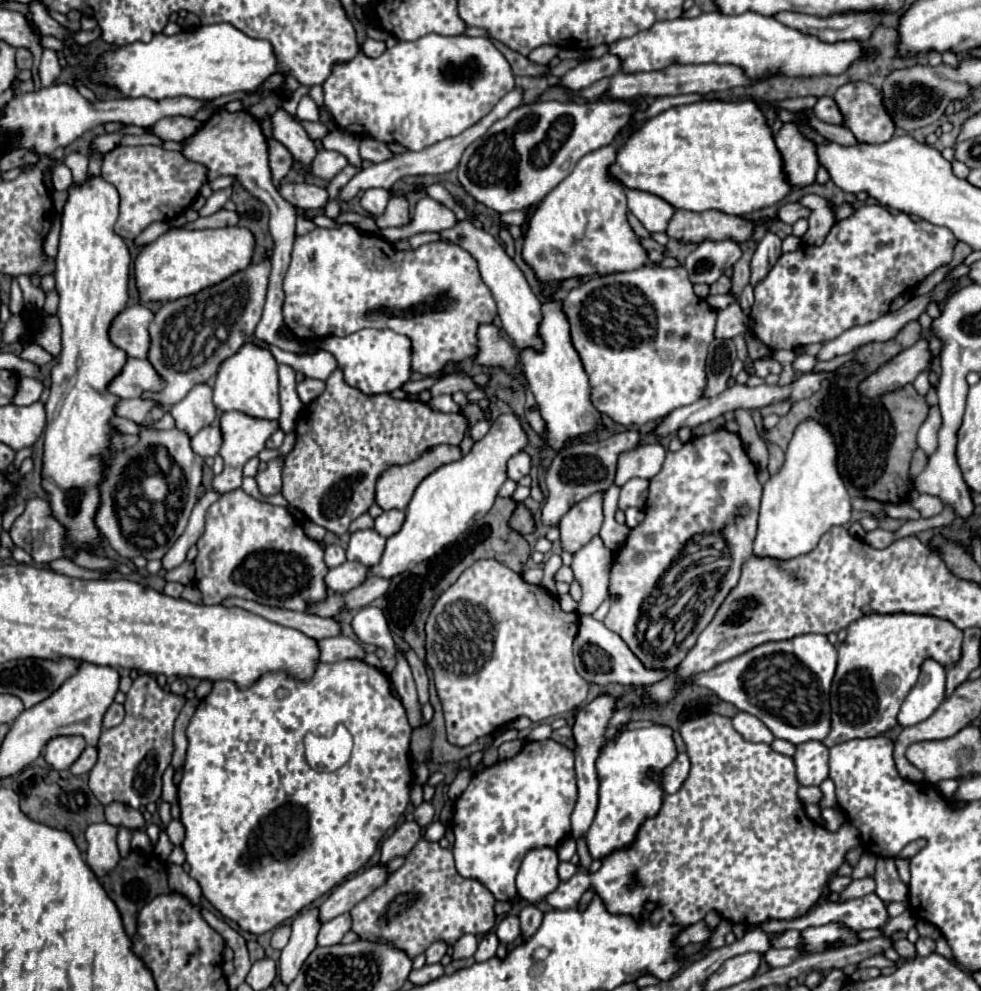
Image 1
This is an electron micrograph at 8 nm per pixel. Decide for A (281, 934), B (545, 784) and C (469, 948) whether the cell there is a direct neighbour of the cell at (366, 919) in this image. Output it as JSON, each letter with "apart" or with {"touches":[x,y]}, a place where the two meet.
{"A":"apart","B":{"touches":[471,878]},"C":{"touches":[464,934]}}

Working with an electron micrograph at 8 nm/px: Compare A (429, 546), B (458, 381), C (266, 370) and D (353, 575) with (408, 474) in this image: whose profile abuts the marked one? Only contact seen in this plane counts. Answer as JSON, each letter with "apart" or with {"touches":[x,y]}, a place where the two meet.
{"A":{"touches":[429,474]},"B":"apart","C":"apart","D":"apart"}

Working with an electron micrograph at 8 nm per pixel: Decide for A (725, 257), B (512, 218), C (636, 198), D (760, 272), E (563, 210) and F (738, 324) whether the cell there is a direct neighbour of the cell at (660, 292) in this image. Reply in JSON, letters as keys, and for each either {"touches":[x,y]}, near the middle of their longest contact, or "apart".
{"A":{"touches":[687,274]},"B":"apart","C":"apart","D":"apart","E":{"touches":[620,272]},"F":{"touches":[715,324]}}

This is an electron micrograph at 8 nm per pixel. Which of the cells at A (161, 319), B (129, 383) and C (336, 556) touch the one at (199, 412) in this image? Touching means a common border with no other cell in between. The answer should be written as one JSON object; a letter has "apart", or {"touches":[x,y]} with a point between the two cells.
{"A":{"touches":[188,392]},"B":"apart","C":"apart"}

